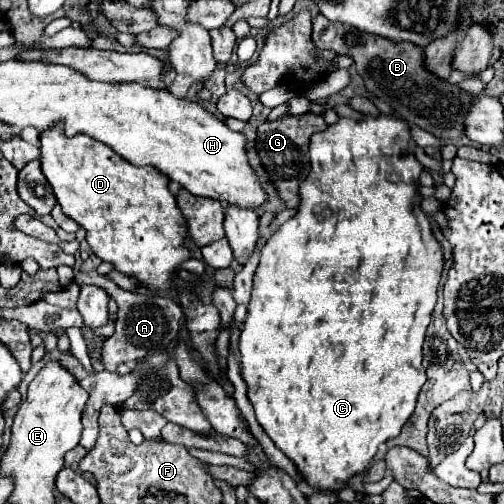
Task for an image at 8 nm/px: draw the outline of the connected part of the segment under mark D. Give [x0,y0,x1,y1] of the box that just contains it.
[41,127,191,295]

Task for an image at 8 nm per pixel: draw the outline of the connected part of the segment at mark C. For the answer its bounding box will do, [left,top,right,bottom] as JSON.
[239,113,445,491]

